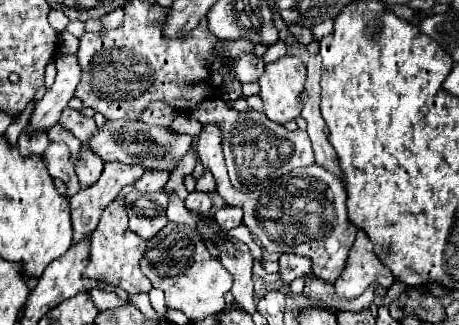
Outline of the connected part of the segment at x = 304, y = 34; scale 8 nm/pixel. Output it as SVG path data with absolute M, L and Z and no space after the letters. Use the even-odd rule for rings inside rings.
M292 25L290 27L290 33L298 39L298 43L302 43L302 45L310 45L310 43L316 43L318 39L312 35L312 31L310 29L306 29L306 27L296 27L296 25Z

